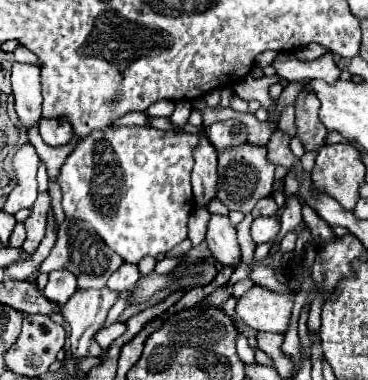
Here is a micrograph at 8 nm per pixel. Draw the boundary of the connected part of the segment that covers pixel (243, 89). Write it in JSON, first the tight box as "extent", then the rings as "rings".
{"extent":[233,75,277,109],"rings":[[[247,75],[245,79],[239,79],[233,85],[233,91],[245,101],[257,99],[261,103],[261,107],[269,109],[273,105],[273,99],[269,97],[269,85],[273,85],[273,83],[277,83],[277,75],[275,77],[261,77],[261,79],[253,79]]]}

